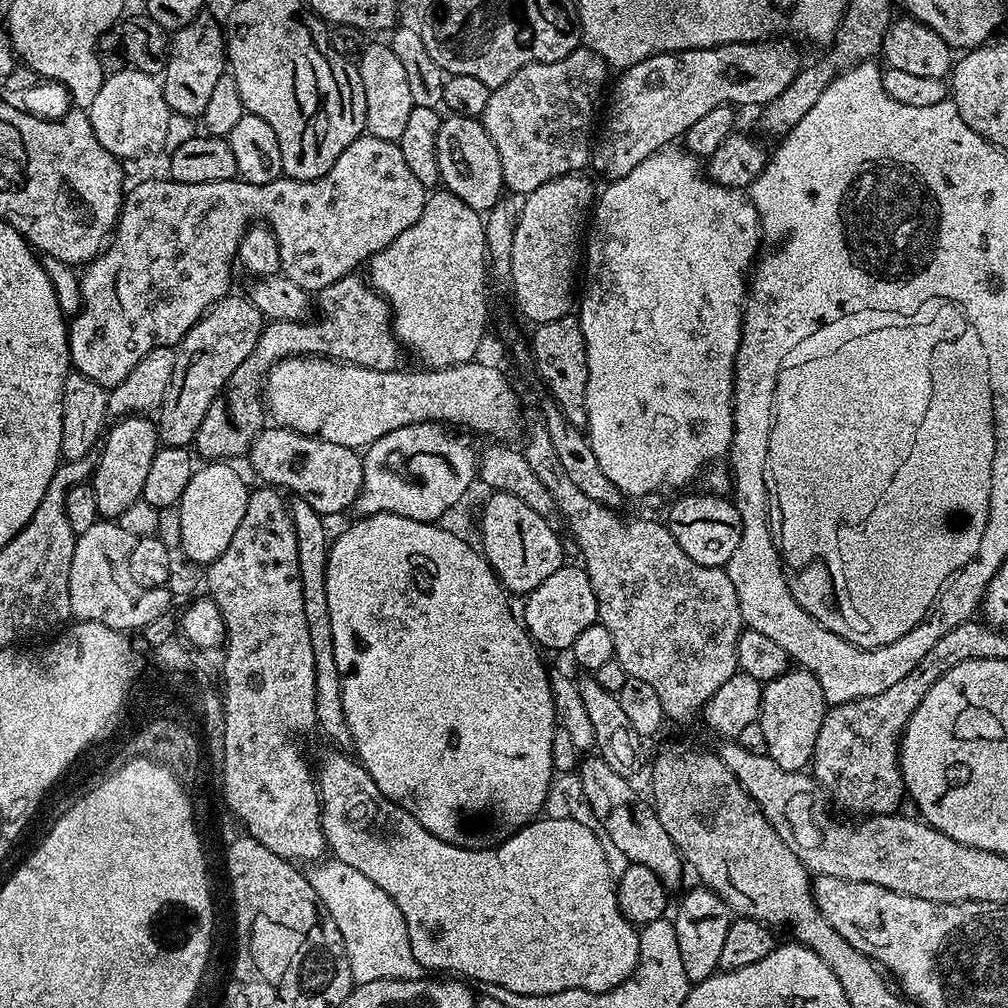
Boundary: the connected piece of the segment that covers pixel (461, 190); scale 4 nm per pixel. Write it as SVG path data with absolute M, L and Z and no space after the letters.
M452 114L441 123L438 170L440 184L451 192L465 209L473 208L480 212L479 214L486 214L496 204L501 203L500 192L505 191L504 161L498 158L498 150L494 142L490 142L490 134L486 134L483 123L477 117Z

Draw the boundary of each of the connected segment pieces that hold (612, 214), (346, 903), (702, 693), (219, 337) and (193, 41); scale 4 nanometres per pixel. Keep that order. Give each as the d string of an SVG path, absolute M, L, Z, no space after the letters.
M669 146L654 153L650 158L646 158L646 162L638 162L638 166L634 166L634 170L630 170L630 174L611 181L607 187L608 189L601 196L599 193L594 204L594 215L590 220L590 231L586 236L586 263L582 268L584 297L581 300L579 297L578 300L578 319L580 329L584 334L584 355L588 361L588 385L584 391L584 409L588 411L586 435L590 446L594 450L594 458L598 458L598 466L602 466L602 474L606 474L606 478L610 478L610 482L614 482L614 486L618 486L618 490L624 493L625 497L632 498L632 496L648 496L651 492L658 491L662 484L684 484L687 480L694 479L696 475L697 479L705 469L723 461L729 455L732 447L732 435L734 434L734 418L732 417L734 409L732 407L732 394L729 391L729 373L732 371L732 352L736 351L736 328L740 328L740 272L750 272L753 267L754 261L761 251L760 240L762 241L762 233L760 230L760 215L756 213L756 207L752 205L751 199L743 191L715 184L708 179L707 175L702 171L701 161L680 146Z
M335 858L316 862L307 869L306 875L310 886L324 903L324 909L334 918L338 934L346 946L352 978L356 984L378 982L379 980L418 980L421 979L420 963L410 950L410 938L402 910L366 874L346 866L346 862Z
M536 422L536 425L529 430L528 441L522 444L522 451L526 462L530 462L530 470L534 470L534 474L538 474L538 478L542 478L542 486L546 486L546 490L550 490L550 494L554 494L554 500L558 502L558 508L564 516L567 529L572 530L572 536L576 539L581 554L584 555L582 567L588 573L590 586L594 590L598 622L602 626L606 626L606 630L610 630L610 635L614 637L614 650L616 651L614 658L628 671L629 676L640 678L647 685L654 686L654 690L658 692L658 698L661 699L664 715L669 721L670 719L688 720L695 712L697 715L704 705L710 702L710 698L714 698L714 694L718 694L722 682L729 680L738 670L736 667L736 647L740 633L744 631L746 625L740 609L738 590L734 590L734 582L729 578L727 571L724 568L711 568L694 562L694 558L690 558L690 554L686 554L686 550L682 550L682 546L678 546L678 542L674 542L674 534L670 534L667 523L660 521L659 524L656 520L623 520L617 509L602 506L602 502L596 502L594 498L584 494L578 486L574 486L574 482L570 482L570 478L566 478L566 474L562 470L562 462L558 462L558 454L554 454L554 445L550 442L550 434L544 423Z
M229 294L216 304L213 304L204 317L185 334L175 349L176 361L174 362L174 378L170 378L170 386L162 398L158 409L158 433L159 443L169 448L188 448L195 441L196 435L200 433L200 427L205 418L213 411L212 403L216 395L225 391L228 379L242 366L242 362L254 350L260 333L265 326L264 315L252 304L251 299L235 294Z
M197 18L171 33L168 45L168 61L162 73L162 85L168 107L175 115L203 117L206 106L210 102L210 94L214 94L214 86L218 86L218 78L226 75L226 36L212 20Z

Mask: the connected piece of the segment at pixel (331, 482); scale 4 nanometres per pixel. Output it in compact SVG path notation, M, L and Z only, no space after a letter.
M265 427L252 441L246 460L252 463L265 485L280 490L289 488L295 499L310 502L318 513L324 508L333 508L337 514L343 513L344 508L351 509L364 484L364 465L357 449L326 442L316 434L294 432L291 428Z

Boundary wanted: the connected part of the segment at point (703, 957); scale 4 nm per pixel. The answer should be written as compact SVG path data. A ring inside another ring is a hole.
M695 886L680 900L677 916L674 916L678 951L682 953L682 967L686 970L686 978L692 984L700 984L710 978L720 968L722 946L726 942L726 930L731 926L734 913L731 908L718 898L710 889Z

